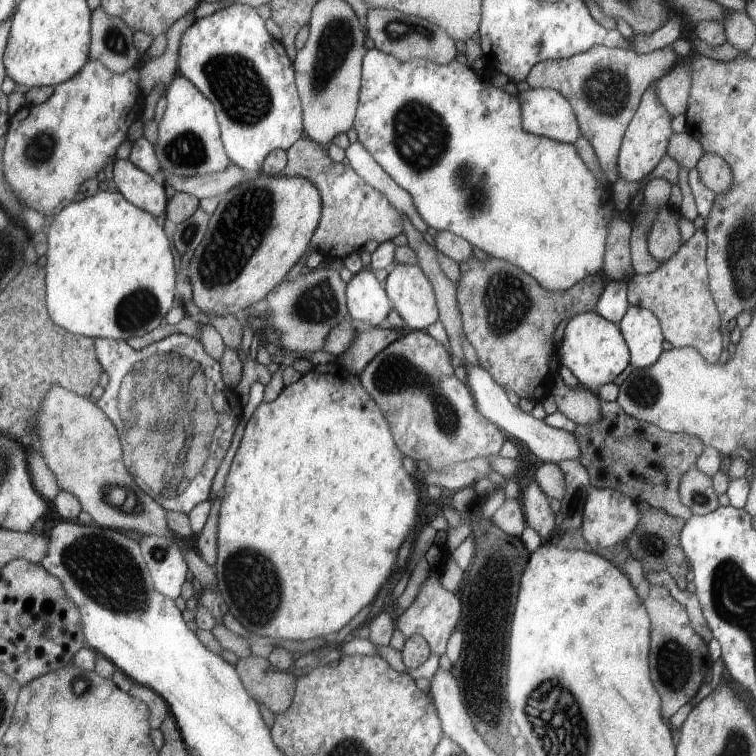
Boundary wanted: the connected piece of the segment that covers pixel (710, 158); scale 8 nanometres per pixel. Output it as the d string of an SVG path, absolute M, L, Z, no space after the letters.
M704 152L696 167L702 182L716 195L726 192L733 184L733 171L719 154Z

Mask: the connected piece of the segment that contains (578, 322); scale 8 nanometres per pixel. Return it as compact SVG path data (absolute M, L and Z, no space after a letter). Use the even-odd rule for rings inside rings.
M595 311L580 314L568 322L559 354L562 364L573 372L581 386L596 392L604 384L614 383L614 378L631 364L629 346L626 346L627 343L620 329L615 322Z

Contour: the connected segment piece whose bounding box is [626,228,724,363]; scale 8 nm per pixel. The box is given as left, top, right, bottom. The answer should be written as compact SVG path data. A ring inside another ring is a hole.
M704 228L695 230L690 240L684 242L677 253L674 253L668 261L664 261L656 270L645 275L635 274L627 283L627 299L632 306L641 306L653 311L659 319L664 330L666 341L670 341L673 347L692 346L709 362L719 363L722 352L722 332L720 332L720 316L715 298L709 289L709 271L706 262L707 232Z

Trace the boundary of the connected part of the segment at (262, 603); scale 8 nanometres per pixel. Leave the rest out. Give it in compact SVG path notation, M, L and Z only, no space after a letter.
M330 361L319 364L301 378L285 386L276 400L262 401L247 422L240 446L234 456L224 486L224 498L219 514L217 533L217 590L222 602L228 605L230 614L252 634L254 638L269 637L278 641L308 641L325 637L350 622L362 608L368 606L388 580L398 548L418 520L418 492L412 478L402 466L402 451L396 446L393 434L383 410L365 389L358 375L348 372L340 363Z

